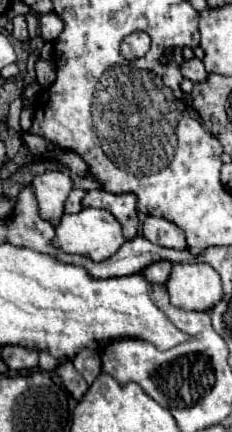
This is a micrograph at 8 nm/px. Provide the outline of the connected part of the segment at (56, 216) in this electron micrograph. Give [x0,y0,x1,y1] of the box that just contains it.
[32,171,72,227]

